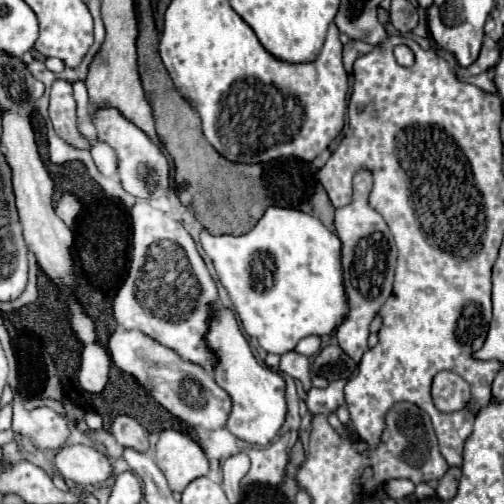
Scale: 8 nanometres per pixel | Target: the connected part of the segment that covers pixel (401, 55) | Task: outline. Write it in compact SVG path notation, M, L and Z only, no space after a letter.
M406 45L397 46L394 49L394 56L401 66L410 67L414 64L414 54Z

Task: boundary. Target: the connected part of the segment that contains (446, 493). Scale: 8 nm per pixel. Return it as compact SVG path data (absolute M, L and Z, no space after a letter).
M450 466L448 472L440 478L436 494L440 498L444 498L444 500L450 500L458 490L458 480L460 480L460 468L458 466Z

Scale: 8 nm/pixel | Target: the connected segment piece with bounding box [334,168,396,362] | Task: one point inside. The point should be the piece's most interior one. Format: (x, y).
(368, 253)

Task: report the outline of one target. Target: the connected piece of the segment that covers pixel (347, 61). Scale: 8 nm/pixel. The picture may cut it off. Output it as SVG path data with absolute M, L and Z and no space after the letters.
M350 40L344 48L344 68L348 74L352 74L352 66L354 66L354 60L362 54L368 54L374 46L372 44L366 44L366 42L358 42L358 40Z

